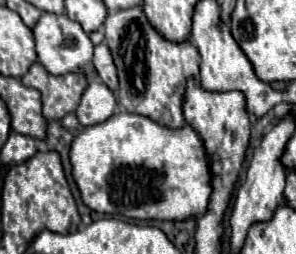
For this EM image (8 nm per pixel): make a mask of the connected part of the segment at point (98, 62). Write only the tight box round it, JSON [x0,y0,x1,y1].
[94,42,118,90]

